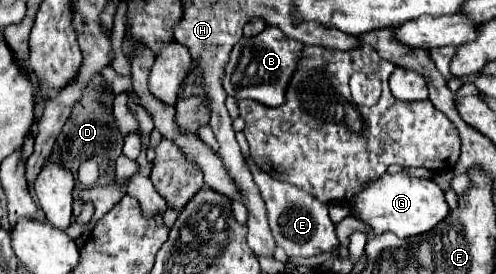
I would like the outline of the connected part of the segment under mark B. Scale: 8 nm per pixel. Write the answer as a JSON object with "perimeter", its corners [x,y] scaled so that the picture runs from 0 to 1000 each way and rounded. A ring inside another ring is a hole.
{"perimeter":[[[536,102],[520,131],[488,139],[472,161],[464,190],[464,219],[452,248],[448,314],[460,350],[484,365],[504,358],[528,372],[536,387],[565,387],[577,372],[577,321],[585,307],[585,277],[601,248],[601,219],[609,212],[609,153],[573,131],[565,102]]]}

